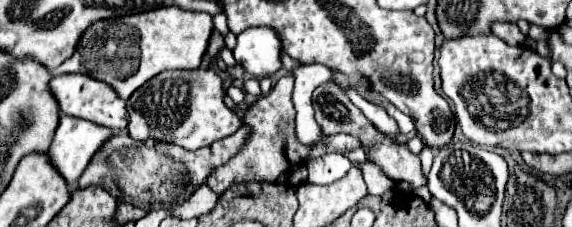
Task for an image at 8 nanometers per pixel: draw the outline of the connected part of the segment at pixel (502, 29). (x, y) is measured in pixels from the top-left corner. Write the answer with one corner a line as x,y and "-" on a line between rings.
494,22
492,34
496,34
498,38
502,38
512,46
520,46
526,40
526,36
520,32
520,28
514,22

